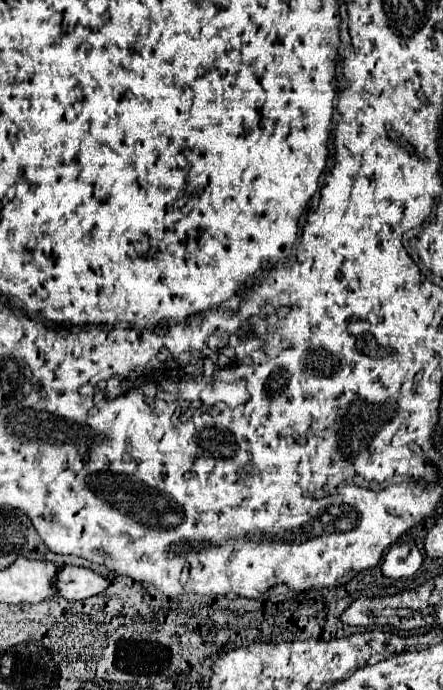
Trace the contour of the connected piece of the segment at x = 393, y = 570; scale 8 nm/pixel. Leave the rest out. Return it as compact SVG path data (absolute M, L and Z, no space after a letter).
M397 542L382 563L382 573L390 579L412 577L422 565L423 556L414 542Z

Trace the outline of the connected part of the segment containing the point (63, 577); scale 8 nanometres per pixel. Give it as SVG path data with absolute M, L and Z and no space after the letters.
M62 567L58 571L58 581L54 583L56 593L68 601L80 601L102 593L108 581L92 569L84 567Z

